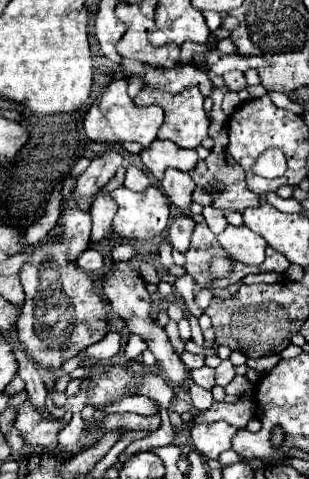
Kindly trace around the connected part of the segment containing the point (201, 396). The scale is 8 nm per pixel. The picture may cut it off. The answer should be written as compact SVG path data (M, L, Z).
M185 367L185 369L187 369L187 379L189 379L187 391L189 391L189 397L191 397L193 407L195 407L197 411L205 411L205 409L209 409L211 403L213 403L213 395L211 395L211 391L207 391L207 389L195 385L193 379L191 379L191 375L189 375L191 369L189 369L189 367Z

